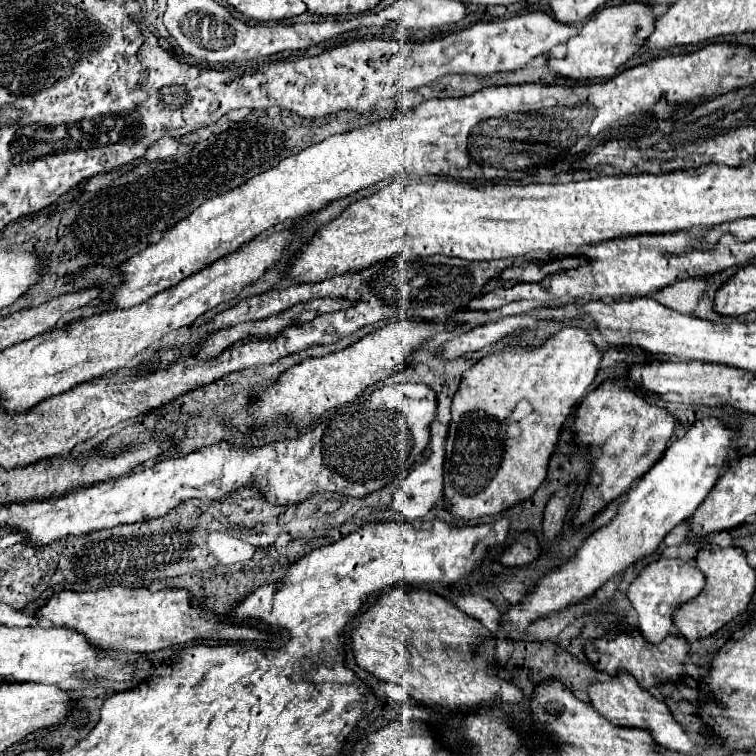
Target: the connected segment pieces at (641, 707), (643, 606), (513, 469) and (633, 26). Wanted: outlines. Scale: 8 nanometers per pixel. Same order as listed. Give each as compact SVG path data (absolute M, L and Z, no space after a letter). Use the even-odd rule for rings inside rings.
M621 671L617 677L613 677L609 683L593 683L589 687L589 697L591 697L591 705L611 723L615 725L623 725L623 727L637 727L637 729L645 729L651 733L651 737L673 751L679 753L695 753L699 747L693 739L689 739L689 735L683 731L683 727L673 719L671 711L667 709L665 703L661 703L655 695L651 695L649 691L641 689L639 683L625 671Z
M657 559L639 573L639 577L629 585L627 597L637 611L639 631L645 641L649 641L651 645L659 645L671 633L673 611L701 593L705 585L703 579L705 577L703 573L699 573L699 569L693 569L693 565L679 559Z
M567 325L559 333L549 335L543 345L535 349L507 345L503 351L479 359L469 371L463 373L461 387L453 397L453 419L449 425L445 455L443 493L453 515L463 521L479 519L483 515L497 515L507 507L529 499L539 489L539 485L545 481L549 459L559 443L561 427L583 401L587 387L597 375L601 357L603 355L591 341L585 327ZM521 399L529 399L533 403L533 411L529 417L517 421L515 429L511 429L511 411Z
M627 3L617 7L605 7L591 15L587 23L581 27L581 31L567 41L567 55L563 59L555 59L549 53L543 57L547 59L547 67L551 73L563 79L607 79L615 75L617 67L627 63L627 59L639 51L643 41L653 31L655 17L651 15L651 9L641 3Z

